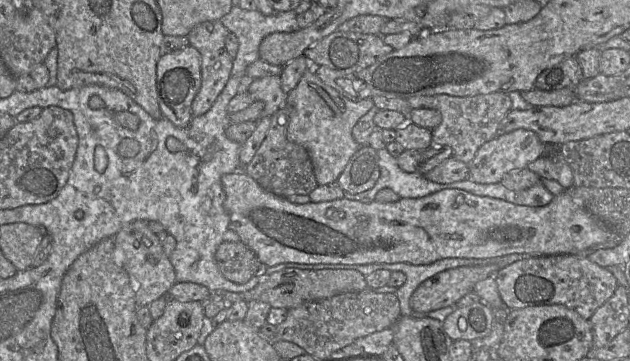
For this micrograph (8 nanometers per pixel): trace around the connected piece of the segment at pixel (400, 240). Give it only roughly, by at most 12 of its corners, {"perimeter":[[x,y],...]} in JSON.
{"perimeter":[[224,174],[263,267],[578,255],[609,229],[461,189],[295,204]]}

